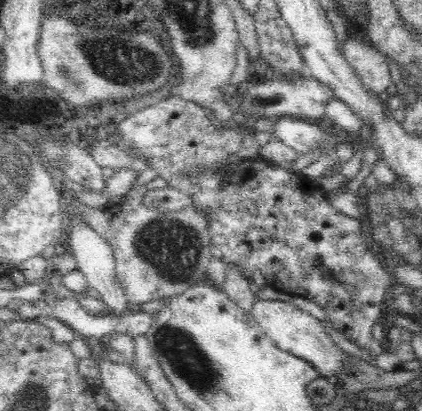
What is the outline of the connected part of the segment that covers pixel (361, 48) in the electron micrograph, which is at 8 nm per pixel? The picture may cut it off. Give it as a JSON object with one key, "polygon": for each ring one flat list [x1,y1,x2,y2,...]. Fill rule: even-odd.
{"polygon":[[348,35,343,43,343,56,362,85,373,95,381,97,392,83,390,67,384,55,364,43,358,35]]}

